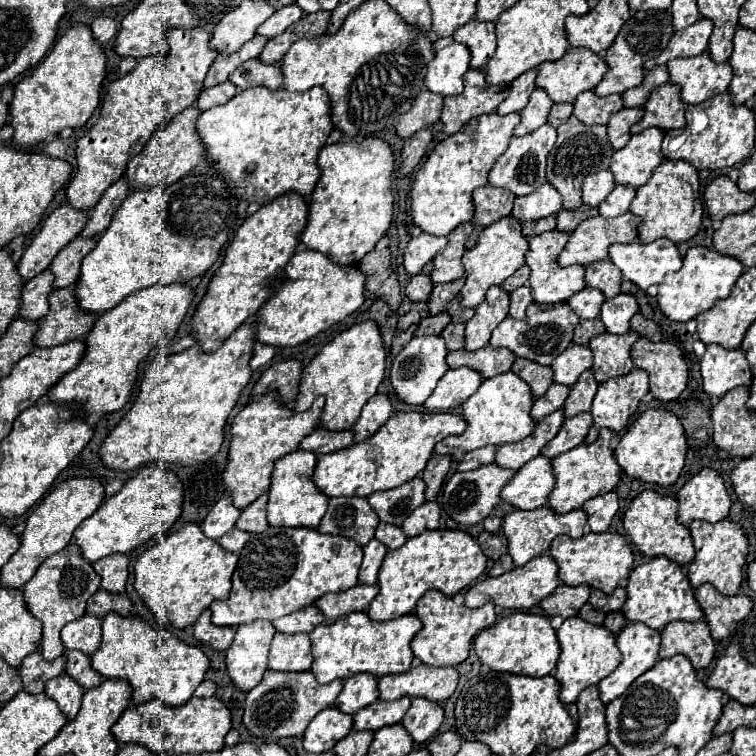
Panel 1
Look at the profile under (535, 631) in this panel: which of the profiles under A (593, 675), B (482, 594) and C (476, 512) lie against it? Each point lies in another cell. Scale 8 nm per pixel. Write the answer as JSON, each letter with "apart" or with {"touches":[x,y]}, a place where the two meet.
{"A":{"touches":[559,652]},"B":{"touches":[517,610]},"C":"apart"}

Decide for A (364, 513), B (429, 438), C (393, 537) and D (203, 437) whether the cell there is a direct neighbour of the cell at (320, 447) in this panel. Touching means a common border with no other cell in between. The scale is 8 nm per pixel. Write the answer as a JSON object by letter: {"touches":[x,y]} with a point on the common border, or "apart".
{"A":"apart","B":{"touches":[336,451]},"C":"apart","D":"apart"}

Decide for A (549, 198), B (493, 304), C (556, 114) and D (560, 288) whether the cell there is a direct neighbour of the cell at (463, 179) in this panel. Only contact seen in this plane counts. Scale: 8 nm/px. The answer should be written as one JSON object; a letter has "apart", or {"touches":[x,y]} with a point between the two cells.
{"A":"apart","B":"apart","C":"apart","D":"apart"}

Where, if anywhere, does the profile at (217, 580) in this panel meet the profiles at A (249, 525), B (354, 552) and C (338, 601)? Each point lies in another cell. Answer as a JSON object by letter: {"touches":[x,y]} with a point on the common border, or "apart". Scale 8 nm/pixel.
{"A":"apart","B":{"touches":[230,583]},"C":"apart"}

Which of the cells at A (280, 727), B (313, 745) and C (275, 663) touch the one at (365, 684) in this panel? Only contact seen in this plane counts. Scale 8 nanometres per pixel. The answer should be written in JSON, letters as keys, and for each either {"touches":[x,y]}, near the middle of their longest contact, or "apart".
{"A":{"touches":[338,694]},"B":{"touches":[341,711]},"C":"apart"}

